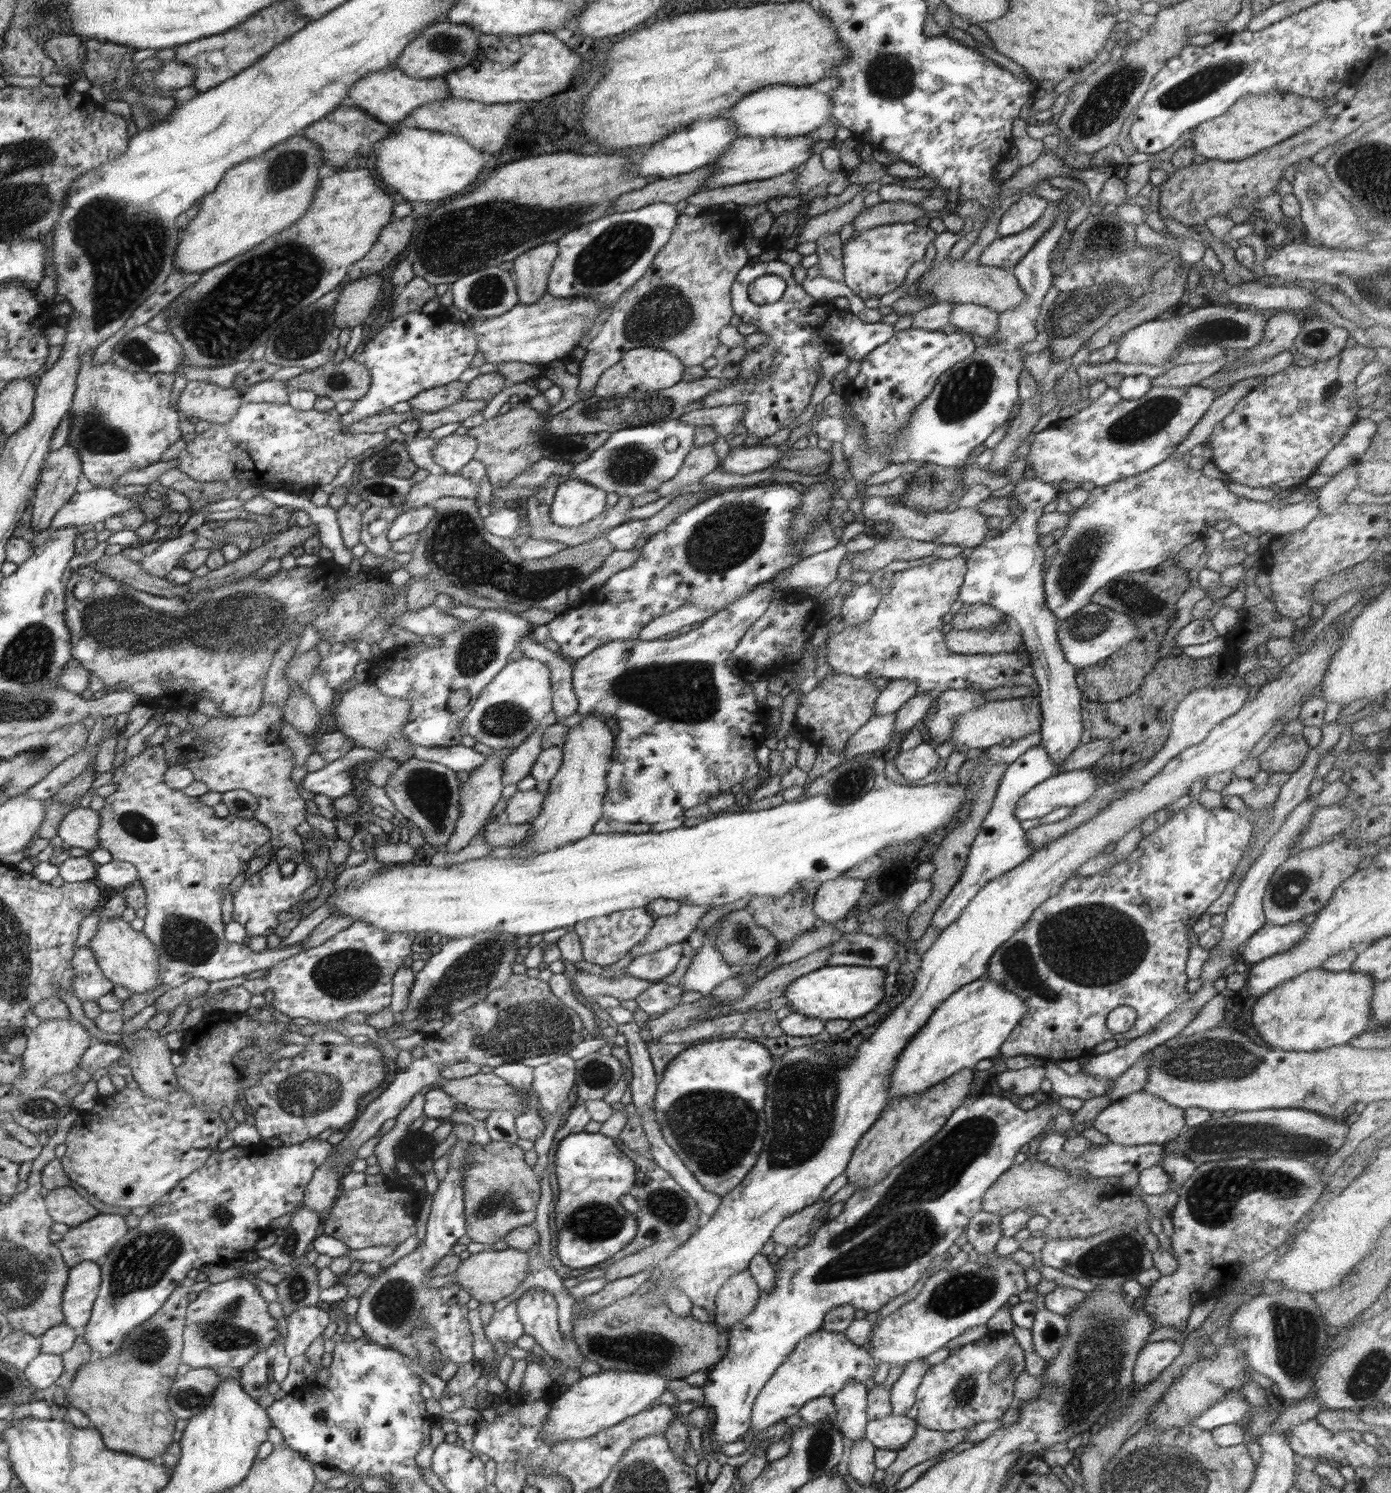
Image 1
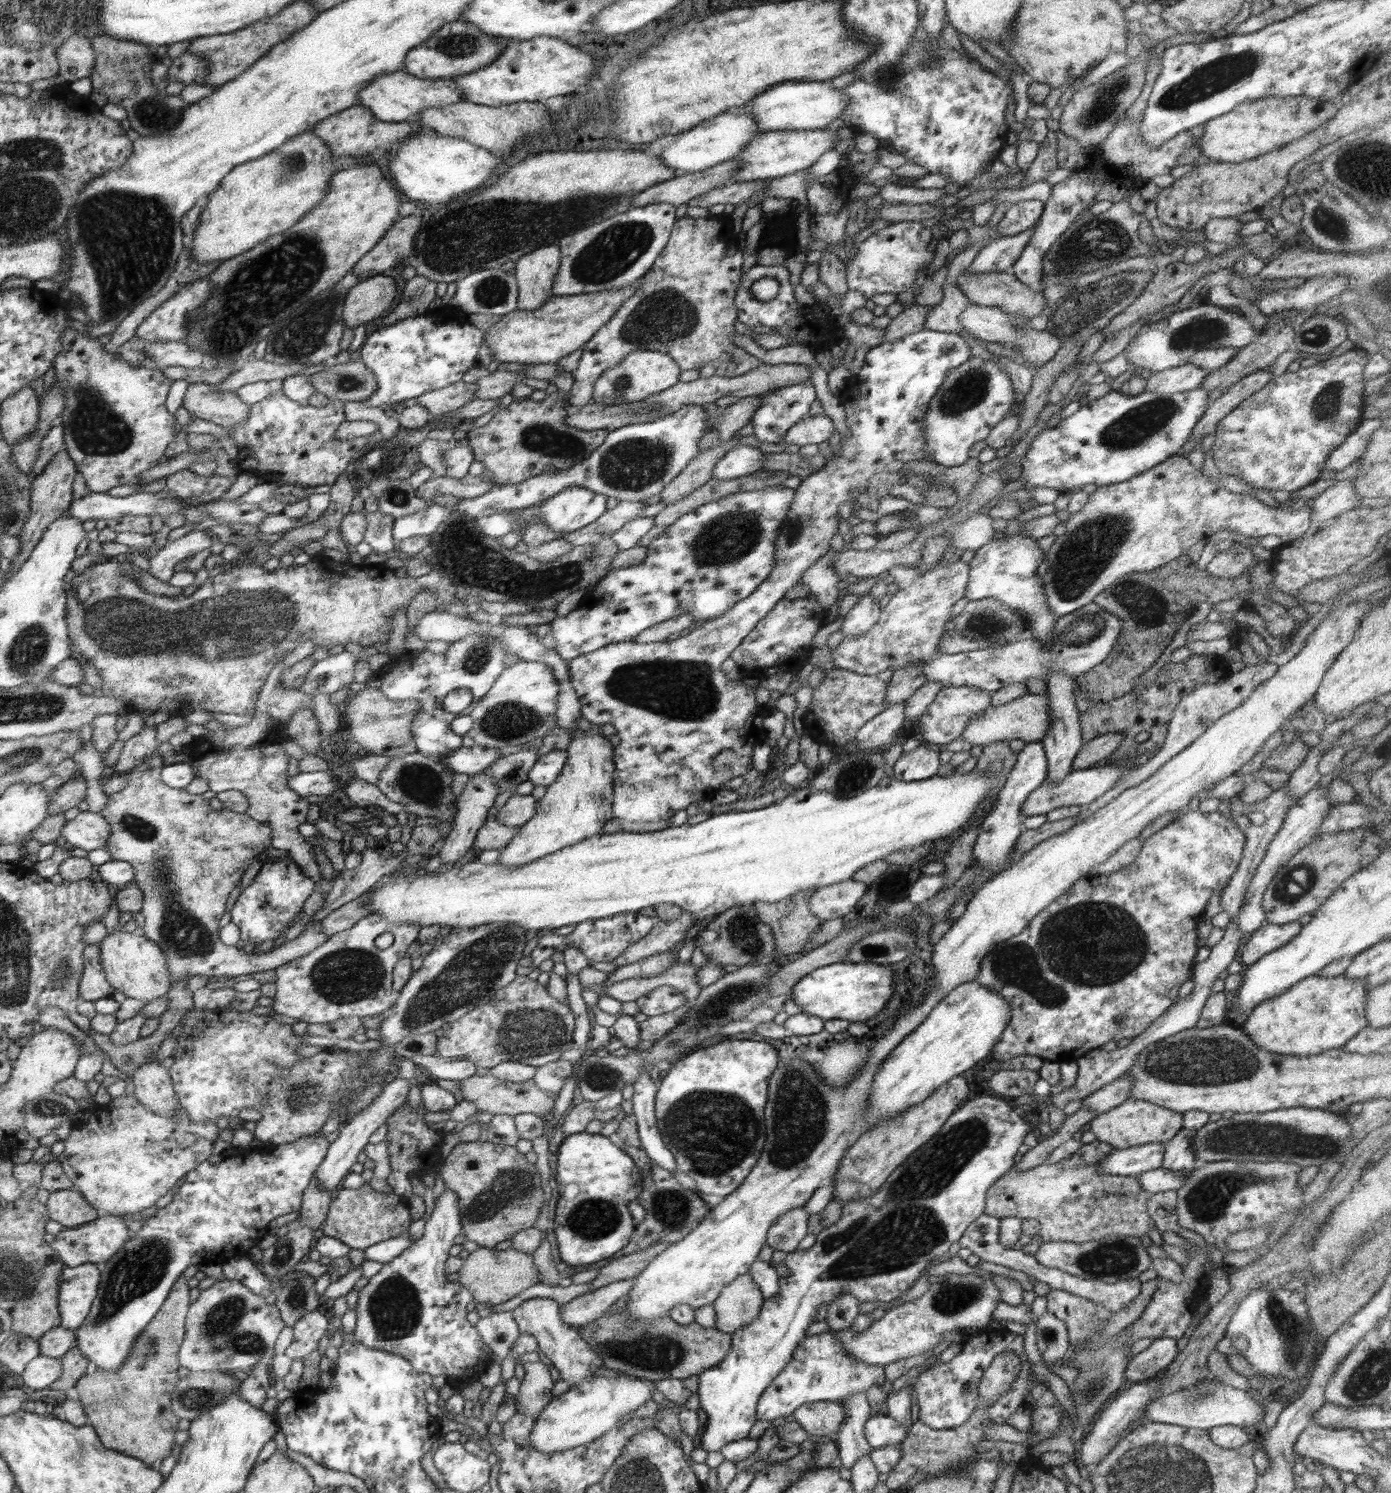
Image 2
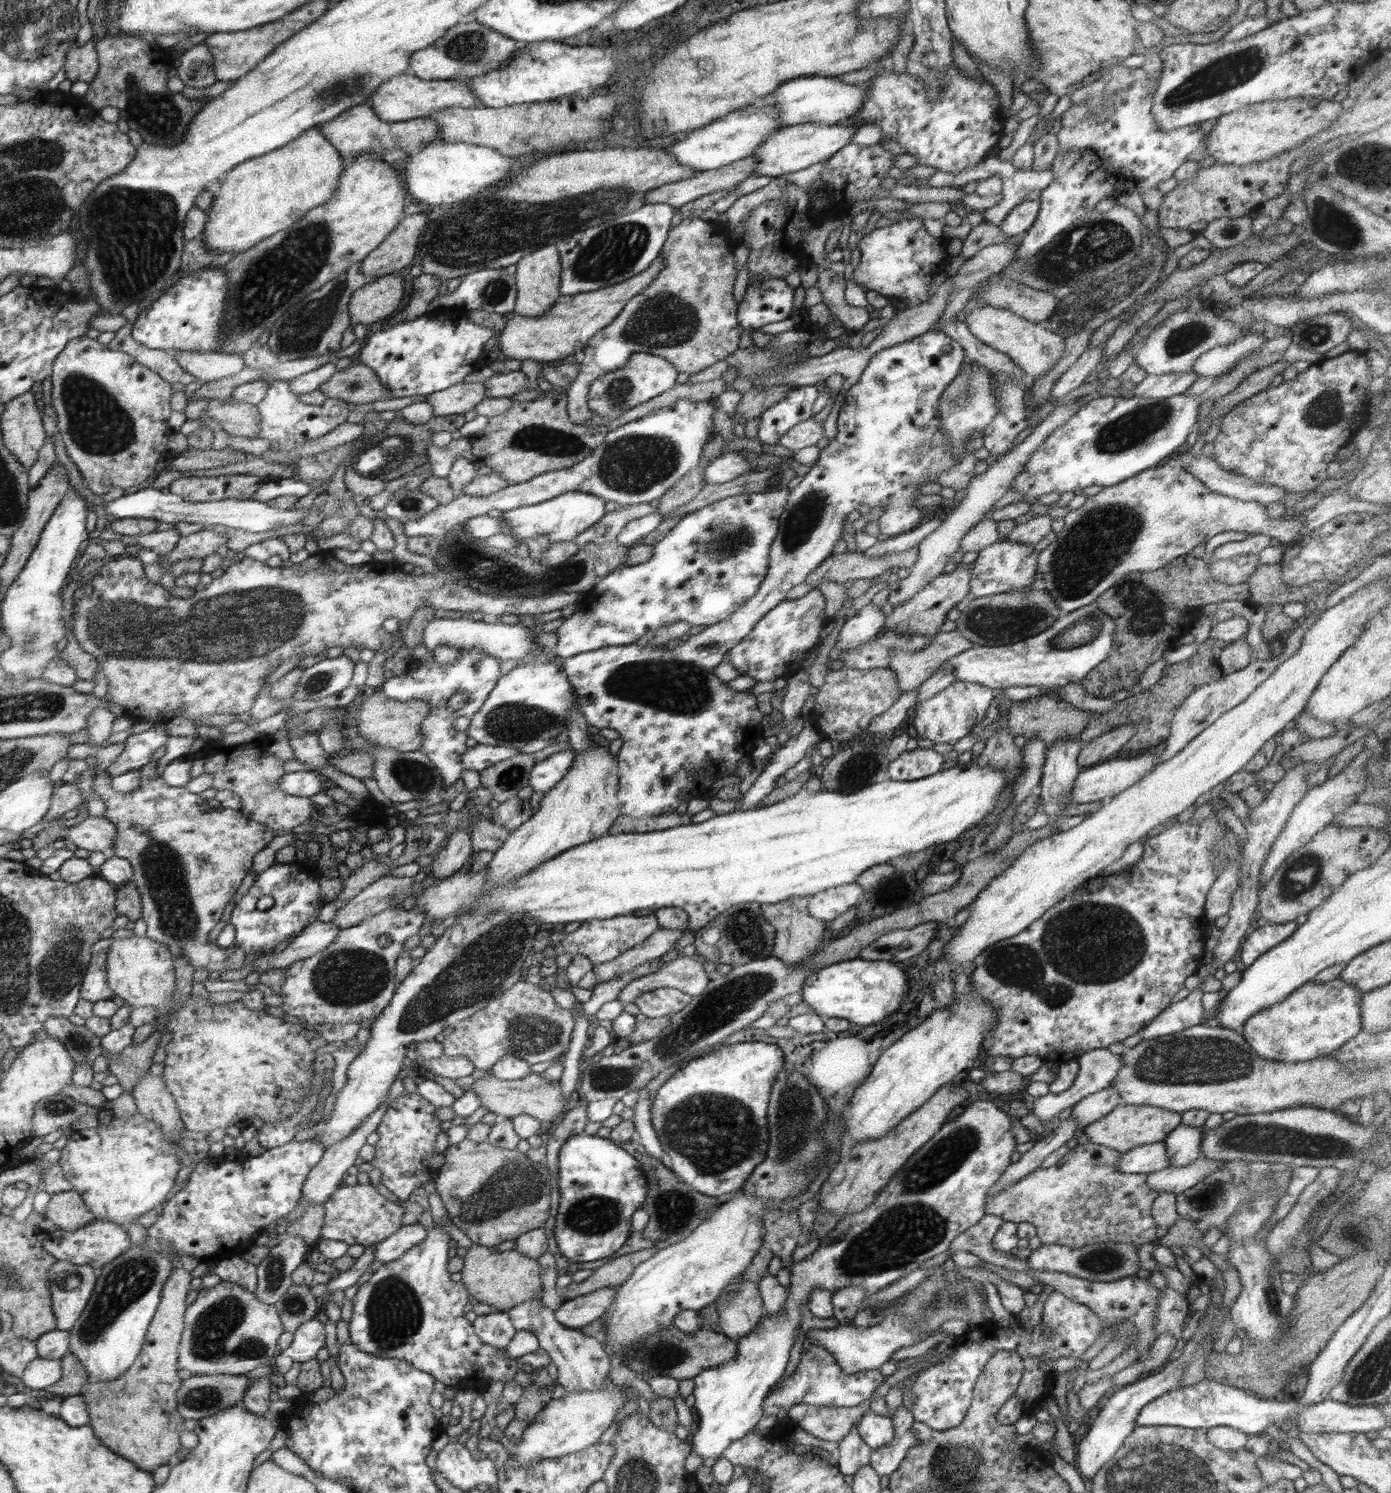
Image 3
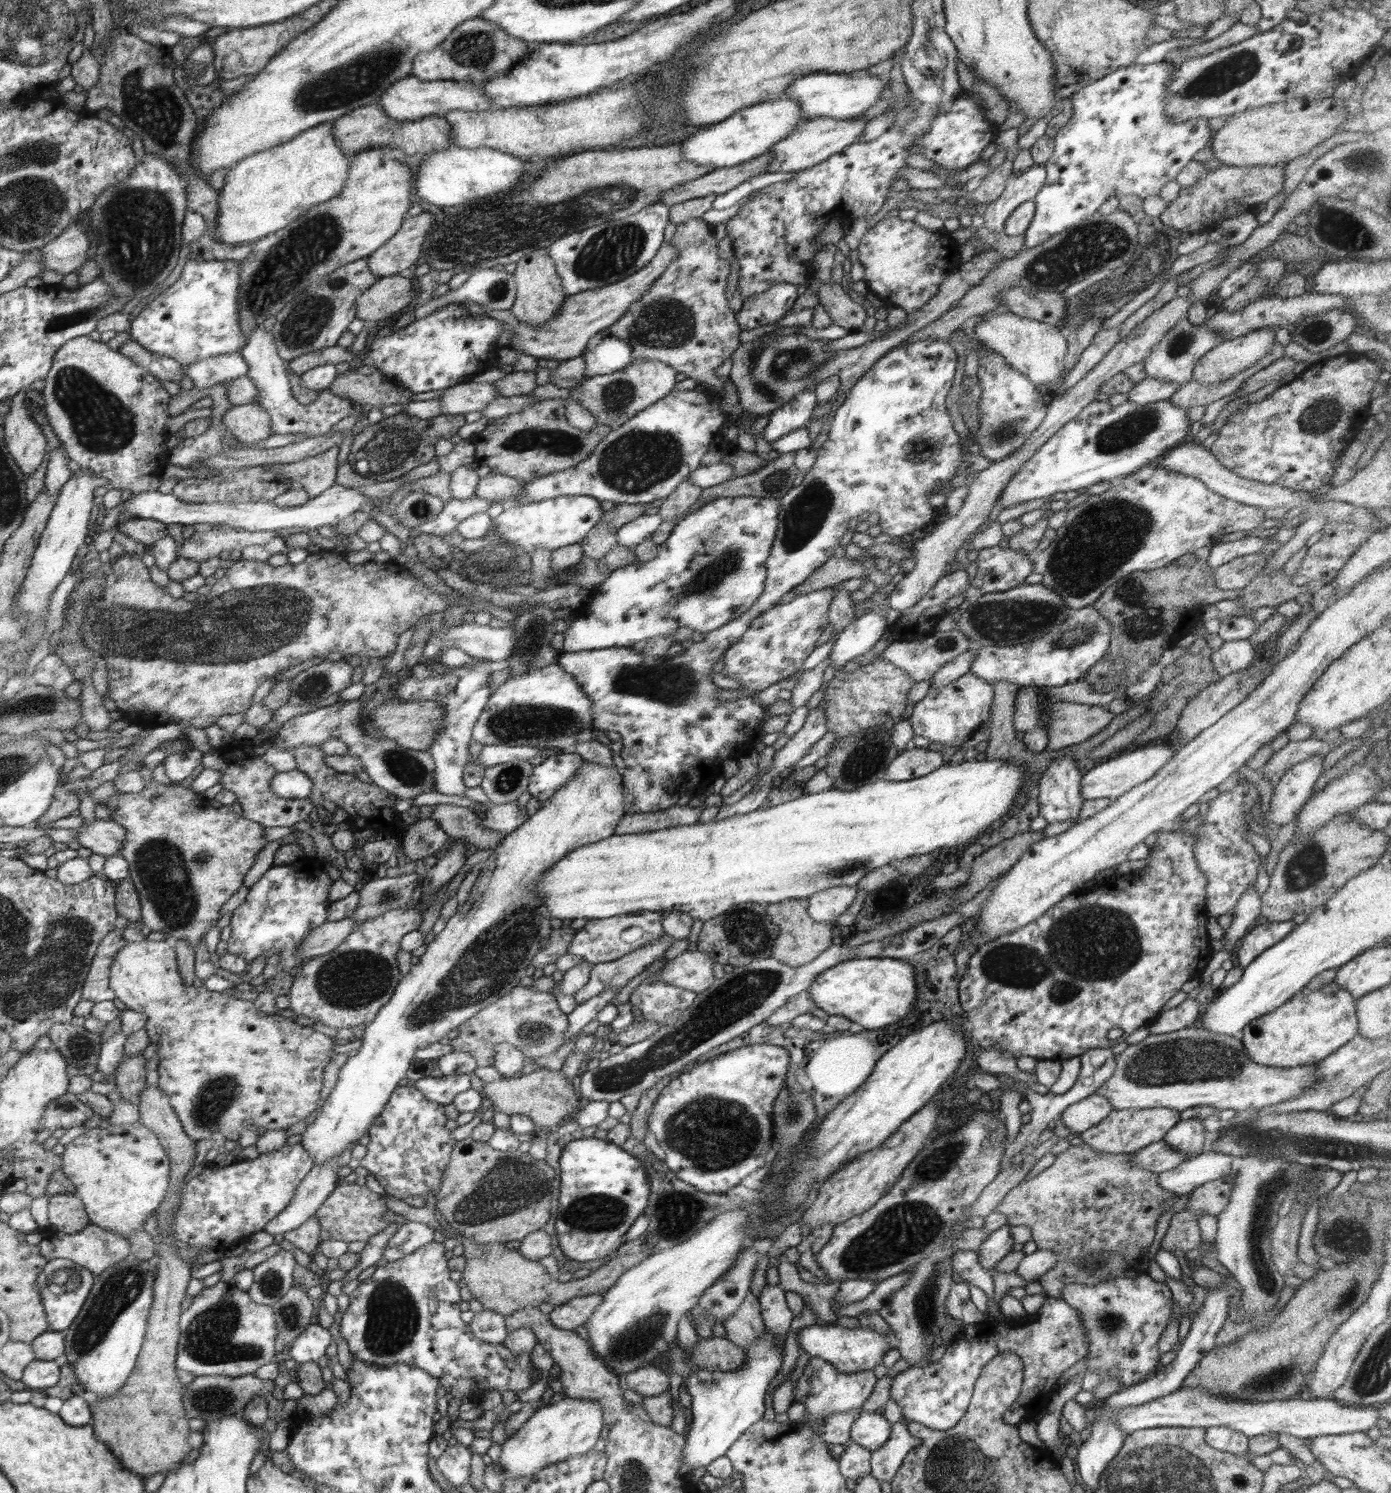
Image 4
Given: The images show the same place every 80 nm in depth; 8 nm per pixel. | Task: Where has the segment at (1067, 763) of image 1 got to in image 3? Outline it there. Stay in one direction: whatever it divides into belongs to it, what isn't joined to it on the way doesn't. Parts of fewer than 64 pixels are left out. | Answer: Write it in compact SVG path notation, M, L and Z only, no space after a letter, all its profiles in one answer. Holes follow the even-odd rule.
M1120 726L1094 738L1079 752L1077 761L1080 766L1090 767L1108 760L1132 739L1136 733L1134 726Z

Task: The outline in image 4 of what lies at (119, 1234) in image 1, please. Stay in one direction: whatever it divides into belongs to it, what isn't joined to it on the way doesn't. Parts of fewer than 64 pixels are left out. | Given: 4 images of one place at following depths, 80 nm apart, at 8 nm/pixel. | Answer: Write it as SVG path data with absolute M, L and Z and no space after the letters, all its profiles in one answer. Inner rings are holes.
M93 1223L74 1234L48 1229L44 1231L44 1237L38 1244L38 1248L41 1249L46 1260L68 1259L82 1265L84 1268L88 1268L94 1276L102 1274L107 1268L118 1264L132 1251L132 1245L126 1236L108 1232L105 1228L100 1228Z

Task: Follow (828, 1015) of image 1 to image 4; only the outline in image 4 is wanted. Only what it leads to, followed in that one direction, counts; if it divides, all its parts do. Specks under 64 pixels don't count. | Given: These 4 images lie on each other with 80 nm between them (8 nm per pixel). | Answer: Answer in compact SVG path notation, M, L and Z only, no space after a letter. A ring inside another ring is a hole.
M858 958L828 968L814 979L806 992L817 1008L829 1015L843 1016L866 1030L876 1030L910 1016L916 1003L916 984L914 968L906 960Z

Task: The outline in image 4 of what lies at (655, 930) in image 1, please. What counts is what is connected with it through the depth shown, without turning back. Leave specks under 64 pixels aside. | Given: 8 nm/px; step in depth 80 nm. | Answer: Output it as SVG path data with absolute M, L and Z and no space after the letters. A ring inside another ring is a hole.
M664 934L660 939L630 952L626 957L610 963L594 965L587 985L574 994L577 1005L586 1003L594 995L604 993L606 989L624 987L654 961L662 958L673 942L672 937Z

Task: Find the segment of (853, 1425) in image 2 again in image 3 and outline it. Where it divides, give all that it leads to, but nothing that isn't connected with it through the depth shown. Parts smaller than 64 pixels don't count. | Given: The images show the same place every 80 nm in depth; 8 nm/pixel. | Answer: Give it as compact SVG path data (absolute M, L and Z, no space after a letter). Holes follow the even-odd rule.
M858 1422L854 1423L850 1434L840 1441L838 1448L840 1449L840 1459L837 1468L840 1473L845 1476L854 1476L862 1467L868 1466L871 1461L873 1450L860 1439L858 1435Z

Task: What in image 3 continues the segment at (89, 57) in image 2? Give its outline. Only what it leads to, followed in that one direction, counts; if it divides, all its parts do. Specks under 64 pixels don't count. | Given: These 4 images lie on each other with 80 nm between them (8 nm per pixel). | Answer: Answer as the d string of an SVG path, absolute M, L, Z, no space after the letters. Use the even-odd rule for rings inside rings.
M89 40L80 47L72 45L67 53L63 69L66 70L67 78L73 83L89 83L97 75L99 69L95 41Z

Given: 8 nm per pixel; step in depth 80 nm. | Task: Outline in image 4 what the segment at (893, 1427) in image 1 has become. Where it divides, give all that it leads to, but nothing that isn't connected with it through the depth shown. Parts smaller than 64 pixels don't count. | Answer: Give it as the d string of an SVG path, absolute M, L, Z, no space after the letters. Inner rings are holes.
M862 1412L850 1430L850 1439L855 1444L874 1452L881 1448L891 1434L891 1424L882 1414Z

